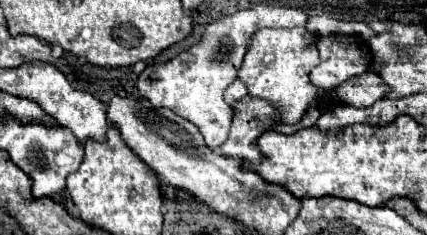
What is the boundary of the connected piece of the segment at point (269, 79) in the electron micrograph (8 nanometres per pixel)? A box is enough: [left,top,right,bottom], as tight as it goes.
[238,28,318,126]

